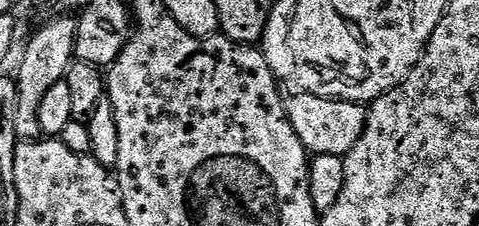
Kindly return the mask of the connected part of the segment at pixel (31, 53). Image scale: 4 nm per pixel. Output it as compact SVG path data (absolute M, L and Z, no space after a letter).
M63 16L44 26L28 43L22 61L16 73L19 109L16 120L16 137L19 142L37 142L42 136L38 109L46 93L58 82L61 82L70 69L76 48L77 20Z

